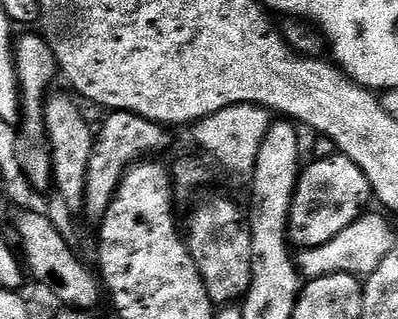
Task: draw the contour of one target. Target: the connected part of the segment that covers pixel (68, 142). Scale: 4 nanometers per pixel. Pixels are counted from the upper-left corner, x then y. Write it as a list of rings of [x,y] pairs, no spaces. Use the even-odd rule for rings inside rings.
[[[51,93],[46,99],[46,134],[50,143],[50,158],[54,161],[53,185],[57,193],[69,204],[71,210],[83,209],[86,200],[86,177],[94,151],[95,131],[90,130],[82,110],[69,93]]]

